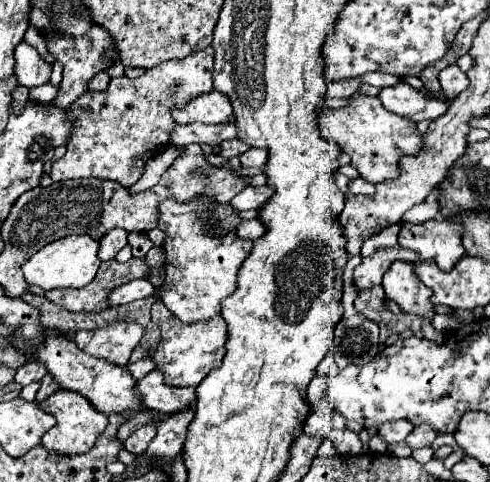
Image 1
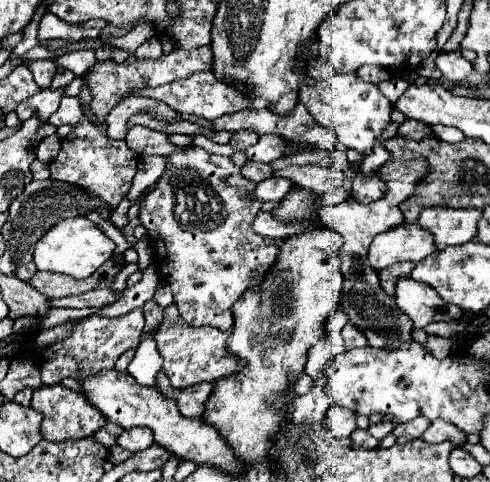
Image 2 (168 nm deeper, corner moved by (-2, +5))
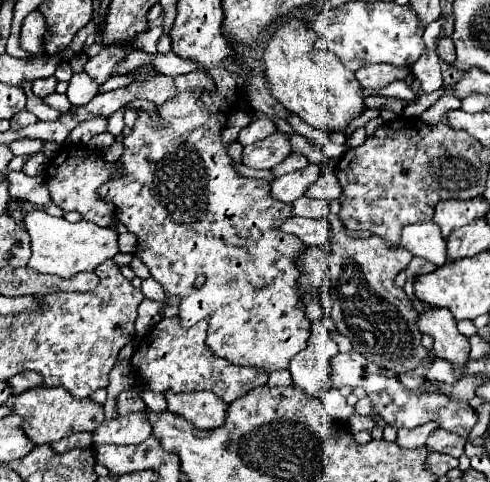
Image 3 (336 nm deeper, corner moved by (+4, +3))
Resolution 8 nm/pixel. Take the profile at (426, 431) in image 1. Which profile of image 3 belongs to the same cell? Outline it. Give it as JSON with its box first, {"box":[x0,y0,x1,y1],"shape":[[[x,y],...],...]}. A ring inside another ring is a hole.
{"box":[427,428,465,458],"shape":[[[437,428],[433,434],[429,434],[427,438],[427,446],[435,452],[443,452],[443,454],[449,454],[453,458],[459,458],[463,454],[463,448],[465,448],[465,442],[461,436],[457,434],[451,434],[443,428]]]}

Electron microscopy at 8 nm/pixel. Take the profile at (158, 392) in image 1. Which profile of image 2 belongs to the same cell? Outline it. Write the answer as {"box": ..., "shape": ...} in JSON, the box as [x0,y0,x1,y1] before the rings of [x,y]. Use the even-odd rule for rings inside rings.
{"box":[157,372,213,418],"shape":[[[163,372],[157,376],[157,382],[159,382],[157,388],[159,388],[159,392],[163,392],[163,396],[177,400],[179,412],[185,418],[201,418],[203,416],[205,402],[209,400],[209,396],[213,392],[213,384],[195,384],[185,390],[175,390],[175,388],[171,388],[171,384]]]}

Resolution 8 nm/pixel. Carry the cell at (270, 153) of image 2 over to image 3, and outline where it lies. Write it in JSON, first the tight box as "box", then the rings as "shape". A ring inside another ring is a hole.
{"box":[243,132,289,170],"shape":[[[275,132],[273,136],[267,136],[261,142],[255,142],[251,146],[243,148],[243,164],[249,168],[261,168],[271,170],[279,162],[283,162],[289,154],[289,140],[285,134]]]}

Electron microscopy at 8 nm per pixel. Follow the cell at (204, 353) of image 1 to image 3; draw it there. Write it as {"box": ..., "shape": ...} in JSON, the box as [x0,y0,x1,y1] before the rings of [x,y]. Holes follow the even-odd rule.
{"box":[131,318,267,404],"shape":[[[179,318],[161,320],[145,338],[143,344],[131,358],[135,372],[147,380],[153,392],[195,392],[209,390],[223,402],[231,404],[235,398],[245,396],[249,390],[267,384],[267,372],[257,366],[237,366],[225,358],[213,354],[213,350],[205,344],[207,338],[207,322],[201,320],[193,328],[185,330],[179,326]]]}

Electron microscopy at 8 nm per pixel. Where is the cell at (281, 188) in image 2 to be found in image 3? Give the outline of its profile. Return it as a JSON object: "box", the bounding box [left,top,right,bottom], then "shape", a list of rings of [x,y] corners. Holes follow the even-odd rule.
{"box":[271,164,321,204],"shape":[[[307,164],[303,170],[289,172],[271,182],[271,198],[291,204],[293,200],[297,200],[305,194],[309,184],[313,184],[319,174],[321,174],[321,170],[317,164]]]}

